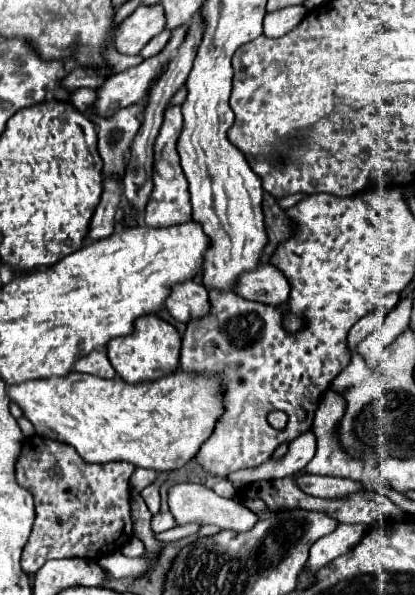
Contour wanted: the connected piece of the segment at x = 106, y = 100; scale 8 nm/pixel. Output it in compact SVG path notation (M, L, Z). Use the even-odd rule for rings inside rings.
M181 25L181 27L173 29L173 31L171 31L171 39L169 39L169 43L165 45L165 49L163 49L159 55L149 57L149 59L145 59L143 63L139 63L137 67L129 67L127 71L115 73L111 79L107 79L107 81L99 87L99 91L97 91L95 111L99 111L99 115L113 115L113 111L119 109L119 107L127 107L127 105L133 105L133 103L143 101L143 99L147 97L149 89L151 89L151 83L159 77L159 73L165 69L165 65L173 59L175 51L181 47L185 35L187 35L187 25Z

